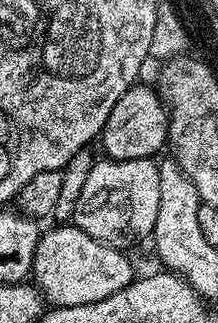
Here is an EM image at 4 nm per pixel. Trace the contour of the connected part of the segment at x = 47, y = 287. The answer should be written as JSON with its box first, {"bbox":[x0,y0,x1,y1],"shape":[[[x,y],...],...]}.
{"bbox":[32,224,135,307],"shape":[[[57,224],[54,230],[46,229],[35,248],[32,285],[41,292],[42,299],[50,307],[95,304],[95,300],[107,300],[135,281],[129,254],[111,248],[83,232],[72,224]]]}

